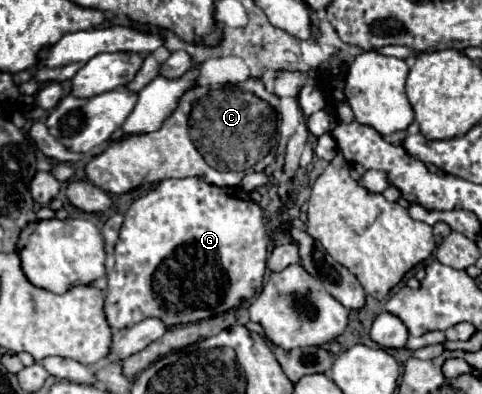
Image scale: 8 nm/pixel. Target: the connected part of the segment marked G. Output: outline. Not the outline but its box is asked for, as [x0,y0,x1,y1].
[104,176,270,328]

